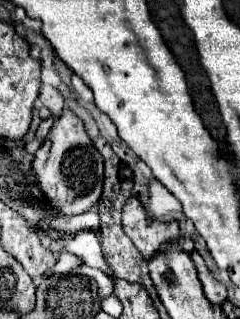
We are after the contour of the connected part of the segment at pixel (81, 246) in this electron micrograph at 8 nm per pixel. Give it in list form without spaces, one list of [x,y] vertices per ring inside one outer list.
[[[85,229],[85,231],[79,231],[77,235],[73,237],[61,237],[61,239],[55,239],[51,241],[51,251],[55,255],[67,251],[67,253],[73,253],[75,257],[79,257],[85,265],[89,267],[95,267],[95,269],[101,269],[105,273],[109,273],[111,269],[103,263],[103,253],[101,253],[101,247],[99,247],[99,239],[93,231]]]

